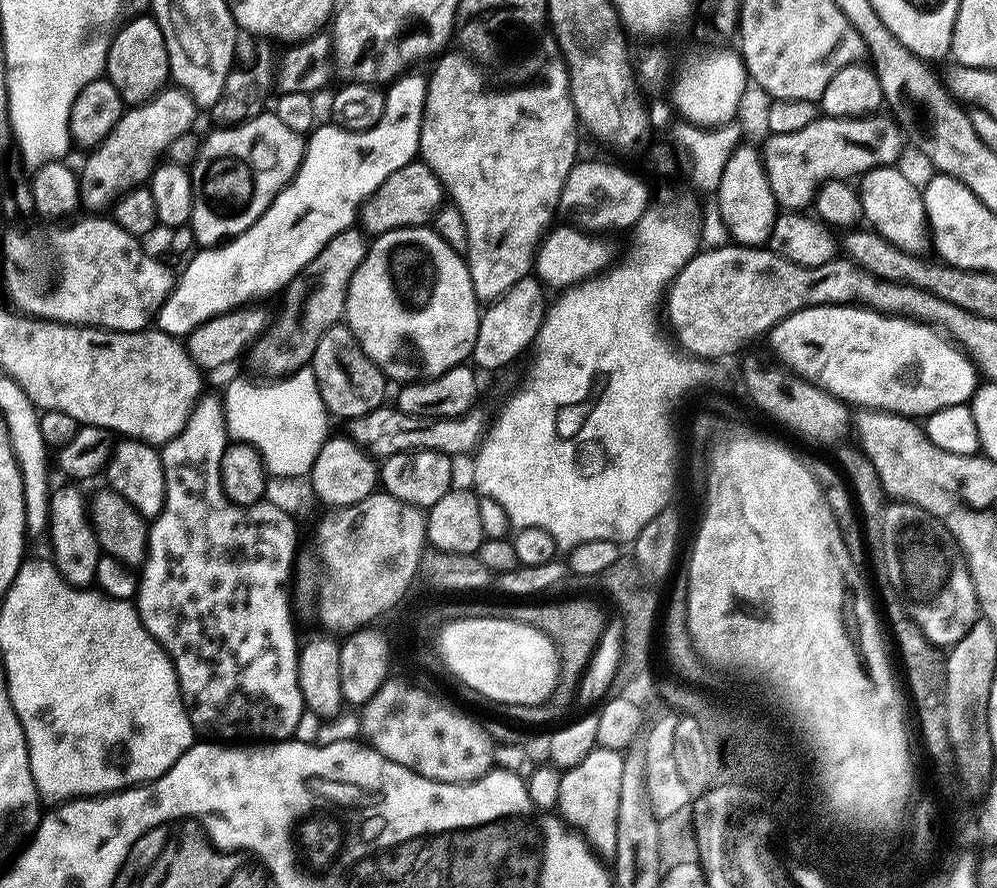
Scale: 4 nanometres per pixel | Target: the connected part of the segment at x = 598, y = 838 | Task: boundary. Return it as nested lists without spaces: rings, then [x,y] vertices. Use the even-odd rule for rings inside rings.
[[[595,747],[578,766],[567,769],[560,777],[560,789],[558,790],[558,812],[561,812],[563,823],[569,829],[575,830],[582,837],[583,843],[597,857],[608,856],[615,857],[616,839],[618,838],[618,798],[620,797],[620,787],[626,767],[625,753],[623,751],[615,752],[609,748]]]

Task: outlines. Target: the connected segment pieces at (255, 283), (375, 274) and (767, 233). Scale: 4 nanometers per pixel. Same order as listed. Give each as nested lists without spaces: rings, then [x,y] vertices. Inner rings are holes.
[[[412,74],[401,75],[387,85],[384,113],[370,130],[348,132],[332,122],[327,122],[320,129],[317,127],[307,137],[304,161],[292,177],[292,183],[276,193],[272,204],[262,214],[262,218],[254,222],[254,226],[219,246],[208,246],[200,250],[185,266],[184,273],[181,276],[179,273],[172,295],[168,297],[168,308],[176,308],[176,304],[180,304],[180,308],[200,308],[201,321],[260,302],[256,300],[263,296],[272,296],[279,288],[286,287],[292,279],[295,281],[301,275],[299,272],[303,273],[307,269],[309,262],[320,253],[322,246],[326,246],[326,242],[330,242],[330,238],[353,227],[358,216],[358,205],[363,203],[365,197],[376,192],[378,186],[382,186],[382,182],[386,182],[386,178],[394,174],[394,170],[413,163],[420,151],[420,123],[424,117],[428,81],[423,75],[408,75]]]
[[[417,226],[415,228],[399,228],[375,237],[371,241],[368,253],[364,255],[363,262],[358,266],[358,270],[354,270],[352,281],[348,283],[348,297],[344,303],[343,319],[346,321],[348,329],[358,338],[362,350],[382,369],[389,381],[419,382],[430,380],[433,376],[446,374],[446,370],[451,368],[459,368],[471,357],[472,348],[476,344],[481,315],[482,304],[474,294],[474,282],[470,282],[470,270],[465,257],[457,249],[448,245],[431,227]]]
[[[740,144],[727,160],[721,180],[714,192],[714,201],[719,206],[720,214],[726,226],[729,237],[737,244],[745,246],[764,246],[772,239],[772,230],[777,217],[777,202],[769,188],[768,179],[765,177],[763,161],[759,151],[746,144]]]

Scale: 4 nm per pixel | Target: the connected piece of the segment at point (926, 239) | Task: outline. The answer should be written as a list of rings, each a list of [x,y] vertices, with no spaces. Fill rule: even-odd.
[[[896,166],[872,168],[859,177],[858,191],[864,207],[864,220],[872,223],[869,225],[879,232],[888,243],[898,246],[903,252],[920,254],[923,253],[923,248],[930,244],[930,227],[924,214],[924,198],[921,189],[915,188],[898,169],[899,167]]]

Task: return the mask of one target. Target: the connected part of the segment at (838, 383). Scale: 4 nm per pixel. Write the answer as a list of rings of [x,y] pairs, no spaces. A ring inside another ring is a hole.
[[[824,304],[820,308],[803,308],[801,312],[790,314],[781,324],[777,324],[771,329],[772,348],[776,351],[776,356],[781,360],[783,367],[789,373],[795,374],[801,380],[809,380],[811,384],[817,384],[819,388],[829,392],[836,399],[844,401],[849,406],[855,406],[860,410],[875,410],[878,412],[894,412],[897,416],[909,418],[927,418],[931,412],[942,410],[946,406],[958,406],[968,404],[976,394],[978,387],[978,369],[967,355],[951,339],[945,338],[937,329],[926,325],[918,324],[915,320],[903,320],[901,316],[884,316],[881,312],[874,312],[859,306],[833,306]]]

